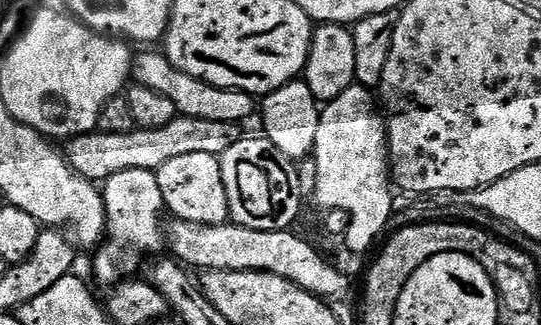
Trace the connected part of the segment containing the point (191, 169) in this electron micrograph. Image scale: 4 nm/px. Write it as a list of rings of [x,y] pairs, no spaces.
[[[191,152],[191,156],[167,160],[167,164],[160,166],[155,173],[159,180],[159,192],[163,192],[165,209],[174,219],[209,226],[223,225],[230,221],[220,157],[207,156],[207,152]]]

